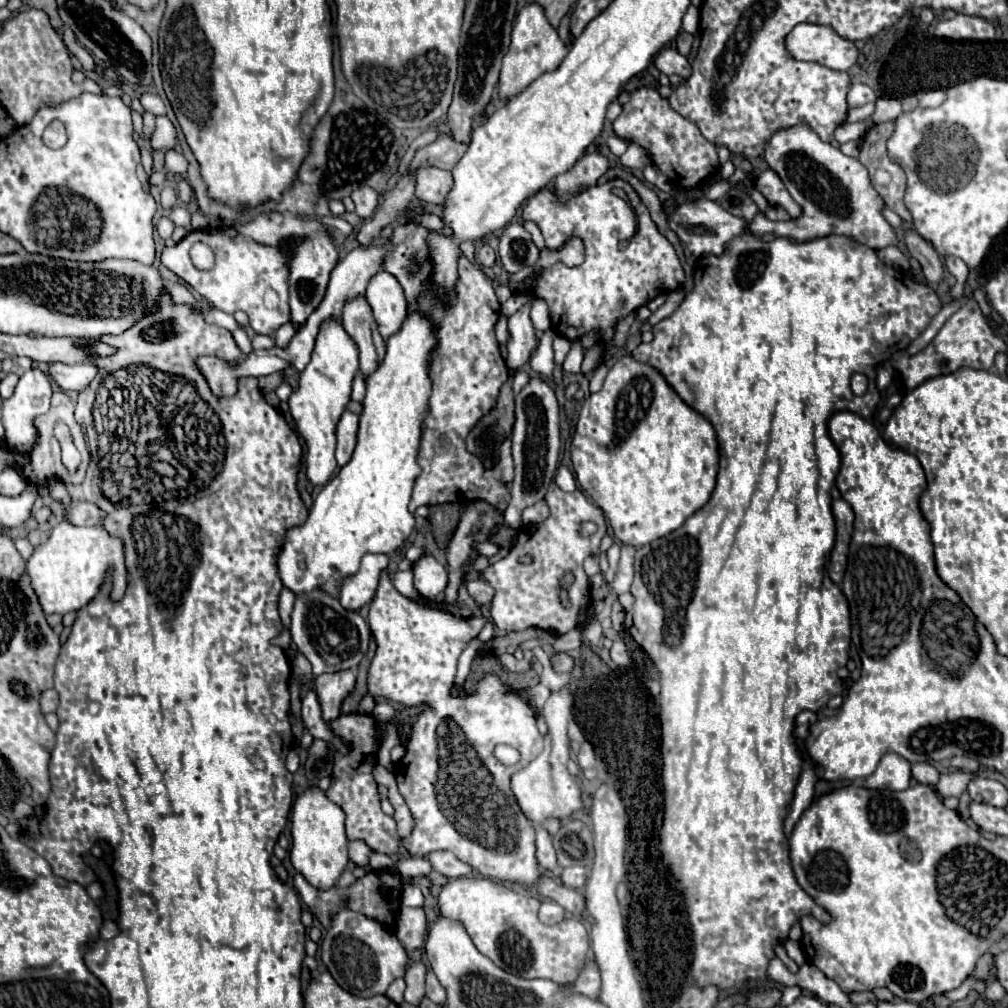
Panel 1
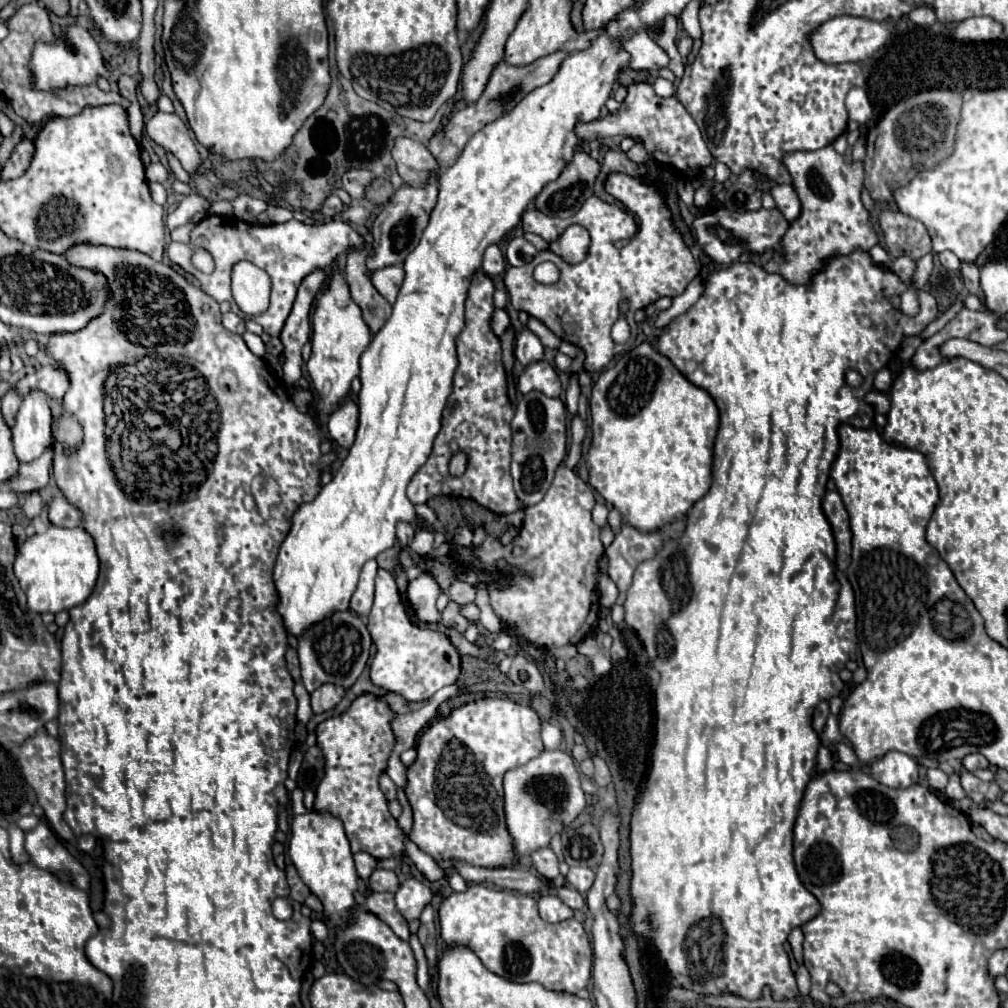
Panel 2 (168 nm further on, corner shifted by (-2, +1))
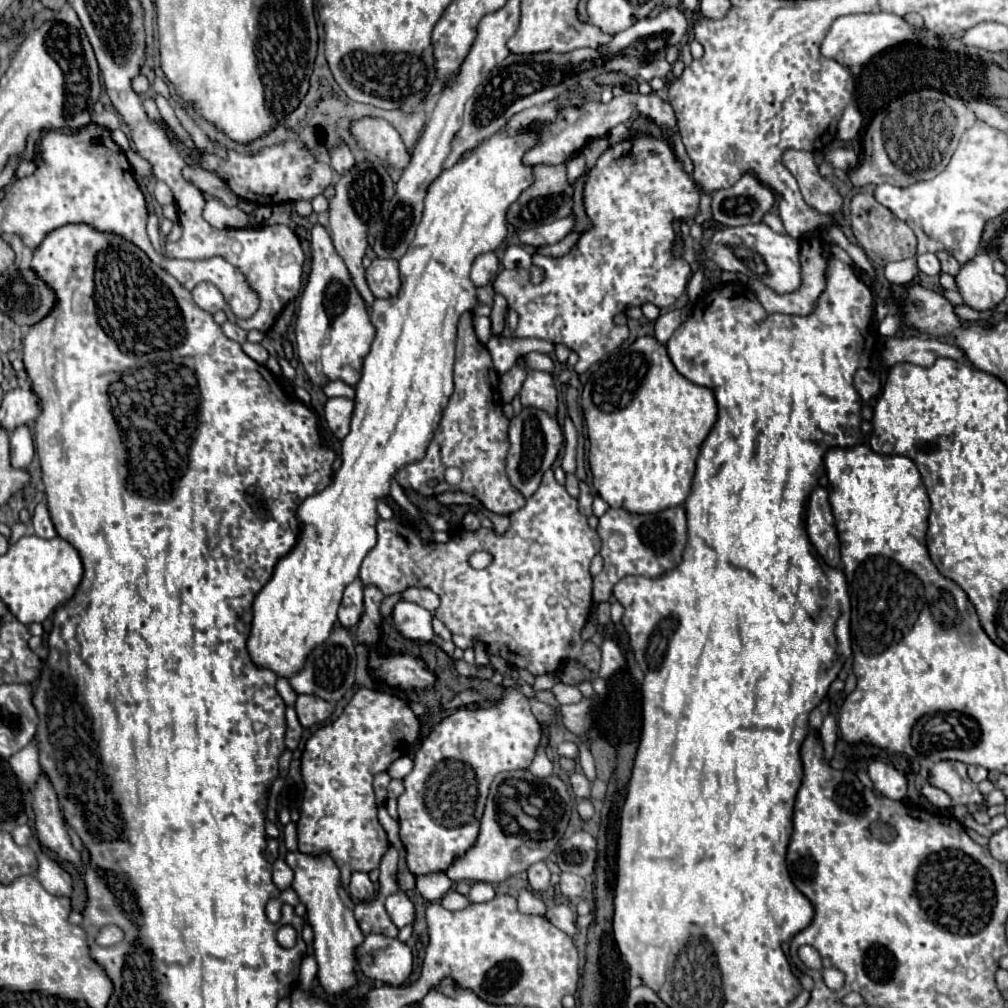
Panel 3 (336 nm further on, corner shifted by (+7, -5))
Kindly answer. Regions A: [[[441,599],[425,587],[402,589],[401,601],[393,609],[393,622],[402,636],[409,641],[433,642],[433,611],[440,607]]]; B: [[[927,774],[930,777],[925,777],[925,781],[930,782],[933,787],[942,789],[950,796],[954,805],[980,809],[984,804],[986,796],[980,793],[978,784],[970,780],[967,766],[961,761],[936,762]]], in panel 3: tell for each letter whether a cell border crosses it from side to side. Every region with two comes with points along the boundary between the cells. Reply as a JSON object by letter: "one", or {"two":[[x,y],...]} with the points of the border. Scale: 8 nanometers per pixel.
{"A":{"two":[[401,600],[412,600],[432,612]]},"B":"one"}

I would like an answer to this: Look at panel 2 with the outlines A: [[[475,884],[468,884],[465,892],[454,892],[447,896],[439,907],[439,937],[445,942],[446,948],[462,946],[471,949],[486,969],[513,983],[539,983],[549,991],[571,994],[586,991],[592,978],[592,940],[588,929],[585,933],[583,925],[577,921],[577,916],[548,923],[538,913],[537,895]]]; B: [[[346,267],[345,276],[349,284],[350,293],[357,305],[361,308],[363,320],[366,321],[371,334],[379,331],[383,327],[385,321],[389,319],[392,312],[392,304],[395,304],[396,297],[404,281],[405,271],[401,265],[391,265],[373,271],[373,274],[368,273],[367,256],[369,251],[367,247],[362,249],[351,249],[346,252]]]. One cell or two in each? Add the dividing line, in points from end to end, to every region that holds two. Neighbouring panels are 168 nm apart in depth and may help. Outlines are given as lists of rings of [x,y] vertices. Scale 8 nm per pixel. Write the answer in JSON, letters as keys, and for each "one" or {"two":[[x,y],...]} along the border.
{"A":"one","B":{"two":[[370,274],[370,280],[374,288],[391,304]]}}

